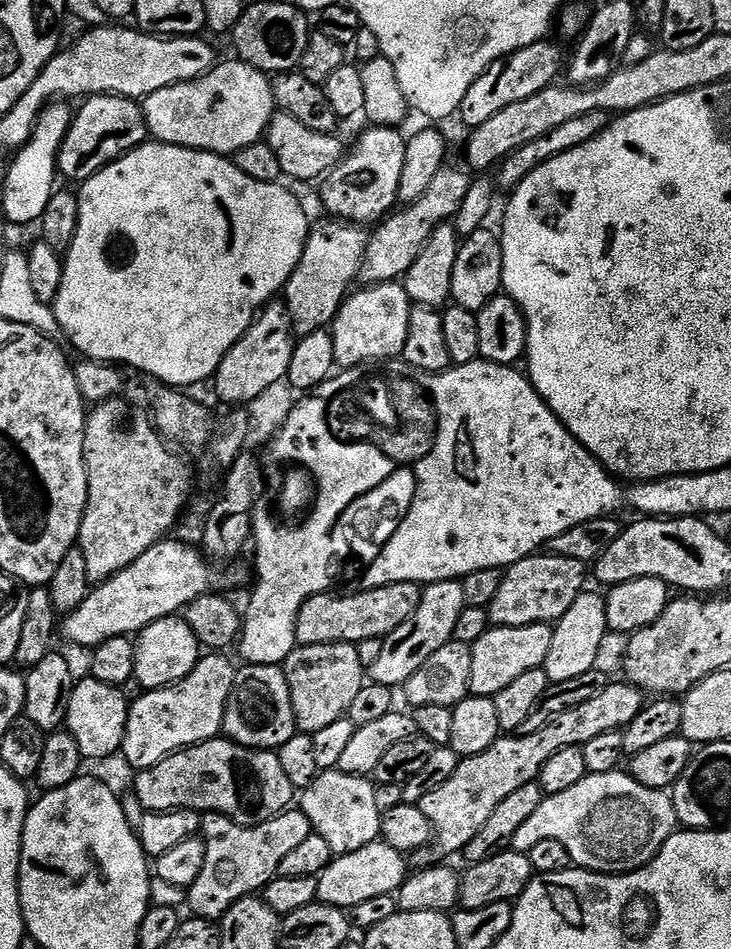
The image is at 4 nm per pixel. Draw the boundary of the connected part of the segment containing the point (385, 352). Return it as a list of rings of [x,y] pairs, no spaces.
[[[403,283],[373,284],[359,290],[349,295],[330,325],[334,358],[341,369],[356,370],[360,368],[359,364],[368,364],[371,360],[387,362],[403,357],[406,334],[410,331],[410,314],[414,305]]]

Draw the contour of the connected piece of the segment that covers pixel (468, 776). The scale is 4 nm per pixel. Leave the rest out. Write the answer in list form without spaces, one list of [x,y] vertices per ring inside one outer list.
[[[610,682],[602,690],[602,694],[594,694],[594,698],[582,702],[582,706],[574,706],[570,710],[558,714],[550,722],[546,722],[546,726],[542,726],[542,730],[538,730],[534,734],[526,734],[525,736],[504,734],[486,750],[482,750],[482,754],[463,757],[458,770],[454,770],[454,775],[443,786],[438,786],[438,790],[426,794],[426,798],[422,798],[418,805],[422,814],[426,814],[426,818],[430,818],[432,823],[434,843],[431,845],[430,852],[440,856],[436,858],[448,858],[444,856],[452,856],[455,852],[456,855],[463,853],[466,842],[470,842],[470,838],[474,838],[474,834],[478,834],[479,828],[490,819],[490,814],[498,807],[498,802],[505,800],[509,794],[514,794],[514,790],[539,781],[542,766],[546,766],[546,762],[557,750],[562,750],[566,746],[583,748],[586,742],[598,738],[598,734],[619,732],[627,728],[630,722],[634,722],[634,718],[638,718],[638,714],[644,709],[645,693],[633,684],[619,683]]]

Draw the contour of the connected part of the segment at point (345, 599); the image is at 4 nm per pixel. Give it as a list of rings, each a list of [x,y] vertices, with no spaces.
[[[410,582],[387,584],[381,588],[355,590],[349,596],[317,594],[305,600],[298,610],[296,619],[297,645],[309,644],[354,644],[364,640],[378,640],[389,636],[420,605],[421,585]]]

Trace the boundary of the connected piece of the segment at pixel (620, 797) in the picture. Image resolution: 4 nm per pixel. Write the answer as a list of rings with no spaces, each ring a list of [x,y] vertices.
[[[617,770],[589,774],[563,794],[545,796],[542,806],[514,834],[512,848],[527,854],[538,842],[562,842],[575,867],[619,874],[649,864],[677,828],[676,811],[667,791],[642,786],[627,771]]]

